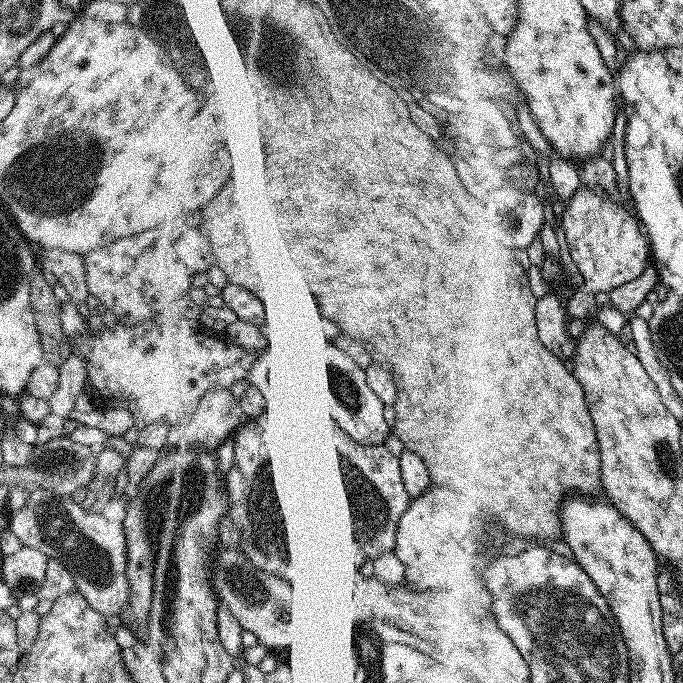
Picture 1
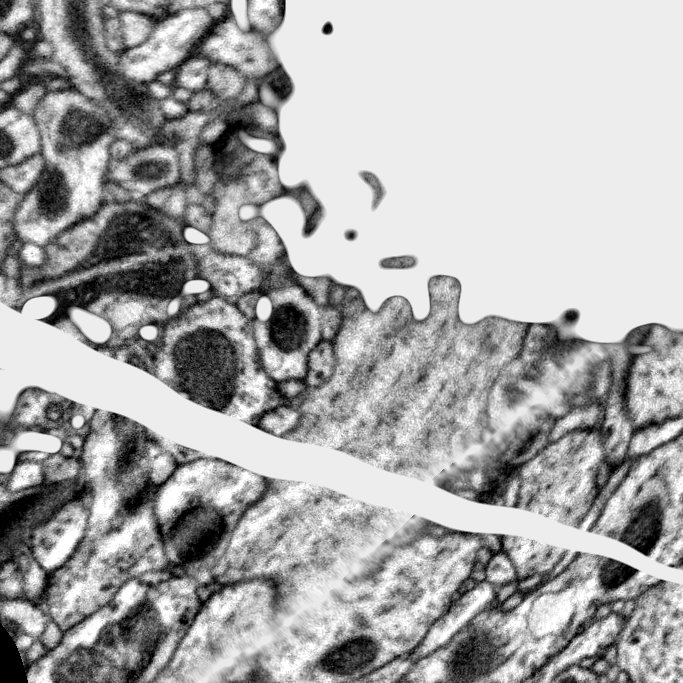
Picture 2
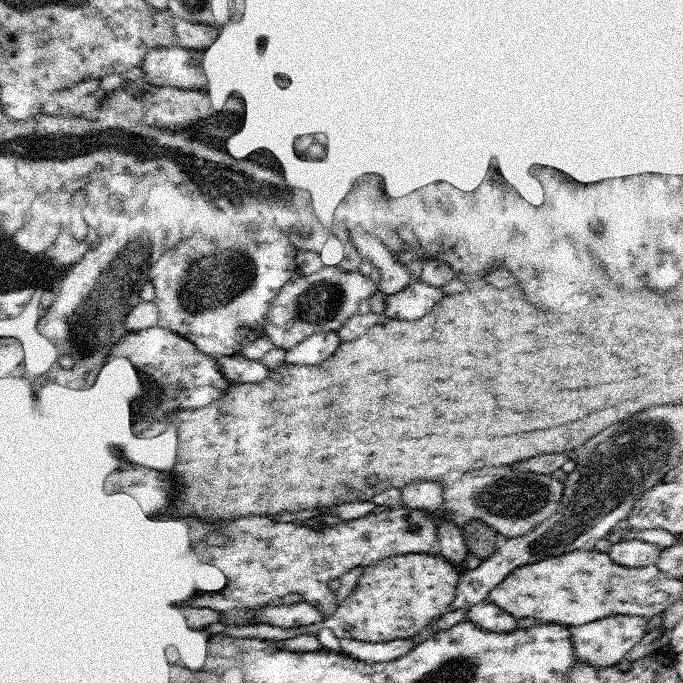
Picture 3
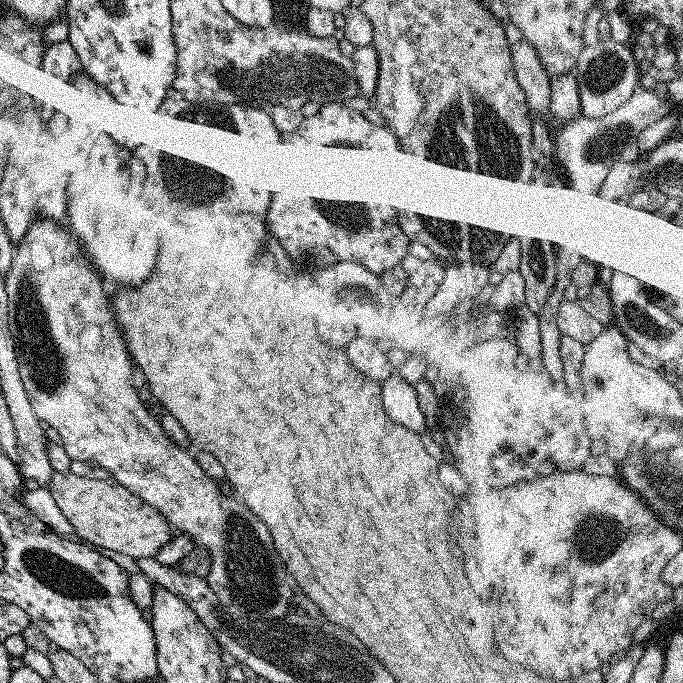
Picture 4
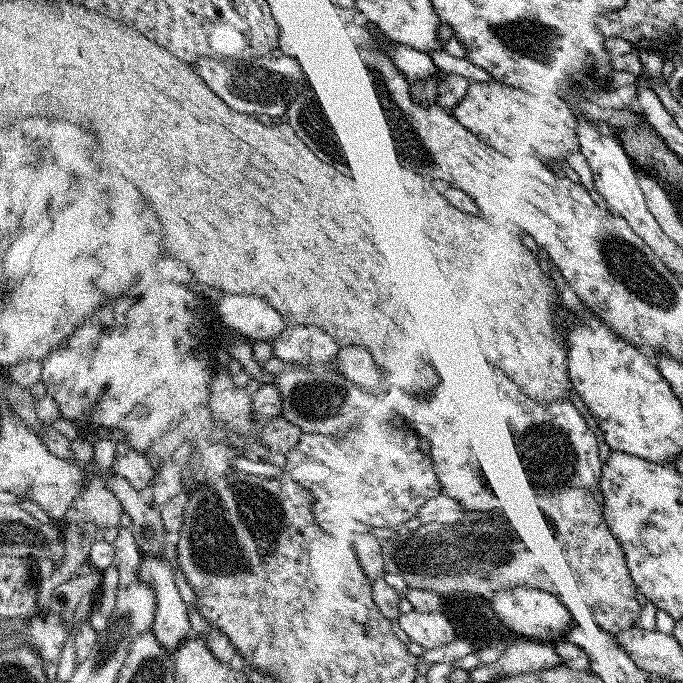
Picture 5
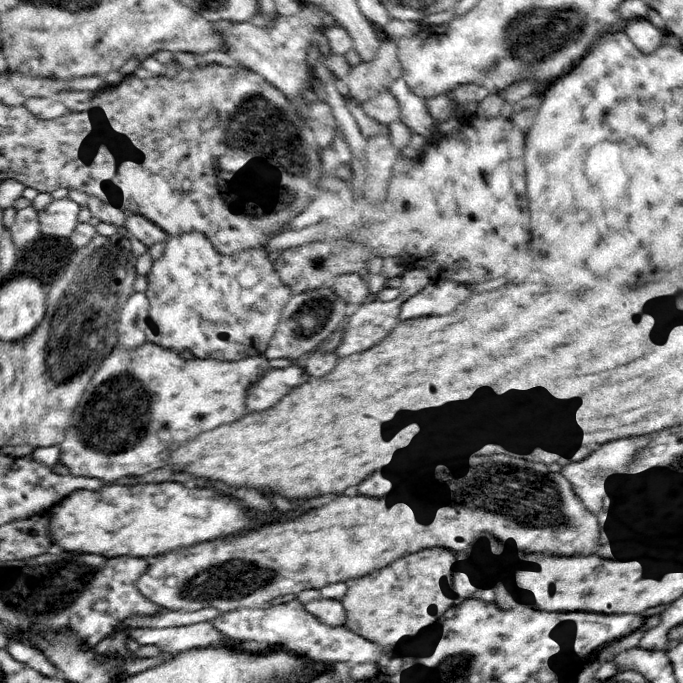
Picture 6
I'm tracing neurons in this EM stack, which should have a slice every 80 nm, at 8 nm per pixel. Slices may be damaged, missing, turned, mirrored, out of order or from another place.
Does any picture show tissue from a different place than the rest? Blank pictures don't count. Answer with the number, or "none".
none

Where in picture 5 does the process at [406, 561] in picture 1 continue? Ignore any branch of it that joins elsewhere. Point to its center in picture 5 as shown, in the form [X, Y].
[523, 451]

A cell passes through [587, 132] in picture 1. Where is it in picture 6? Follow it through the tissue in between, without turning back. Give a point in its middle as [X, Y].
[592, 583]

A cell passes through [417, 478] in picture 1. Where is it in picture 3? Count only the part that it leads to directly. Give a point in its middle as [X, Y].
[234, 368]

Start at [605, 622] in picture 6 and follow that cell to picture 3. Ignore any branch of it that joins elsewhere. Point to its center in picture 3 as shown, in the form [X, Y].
[466, 682]

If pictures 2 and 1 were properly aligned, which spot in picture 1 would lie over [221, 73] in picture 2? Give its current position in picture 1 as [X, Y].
[37, 390]

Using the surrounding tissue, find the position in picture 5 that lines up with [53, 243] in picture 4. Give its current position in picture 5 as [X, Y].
[667, 356]

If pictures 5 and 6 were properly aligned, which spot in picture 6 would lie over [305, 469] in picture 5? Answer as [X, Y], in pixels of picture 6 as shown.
[252, 265]

